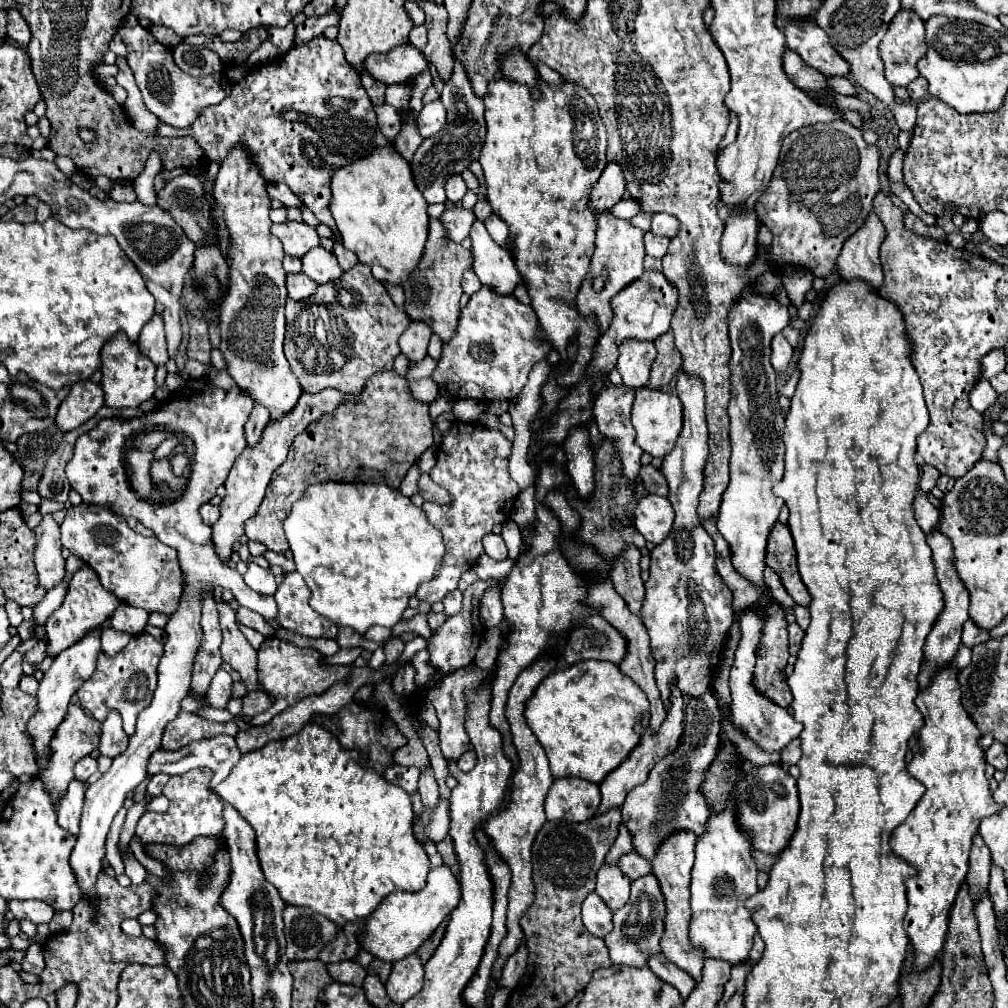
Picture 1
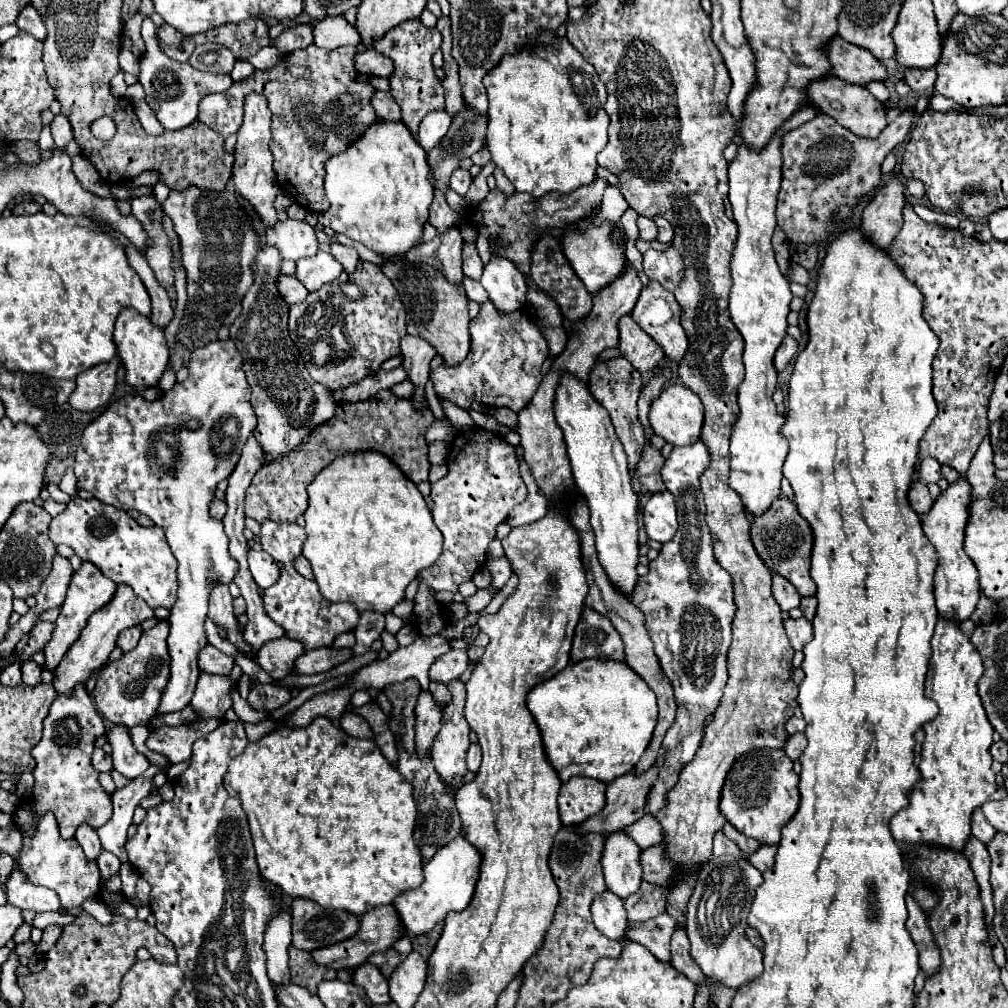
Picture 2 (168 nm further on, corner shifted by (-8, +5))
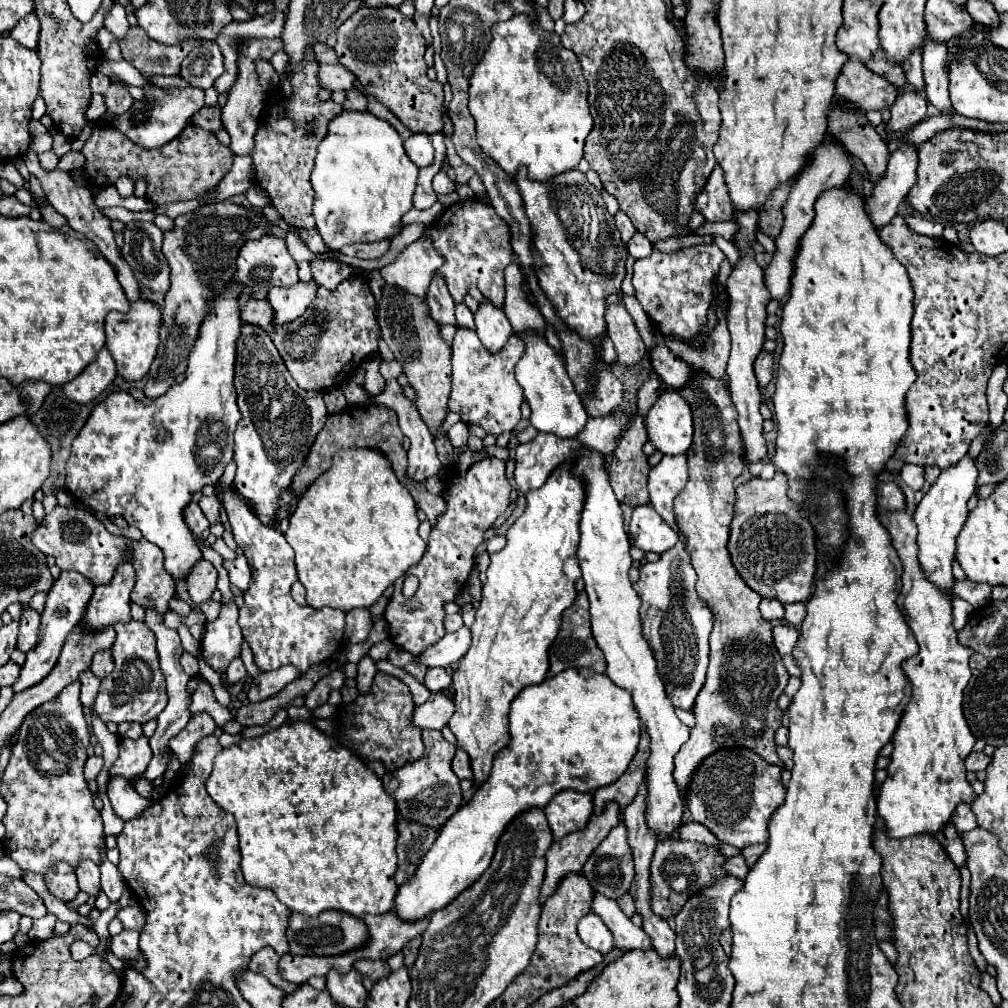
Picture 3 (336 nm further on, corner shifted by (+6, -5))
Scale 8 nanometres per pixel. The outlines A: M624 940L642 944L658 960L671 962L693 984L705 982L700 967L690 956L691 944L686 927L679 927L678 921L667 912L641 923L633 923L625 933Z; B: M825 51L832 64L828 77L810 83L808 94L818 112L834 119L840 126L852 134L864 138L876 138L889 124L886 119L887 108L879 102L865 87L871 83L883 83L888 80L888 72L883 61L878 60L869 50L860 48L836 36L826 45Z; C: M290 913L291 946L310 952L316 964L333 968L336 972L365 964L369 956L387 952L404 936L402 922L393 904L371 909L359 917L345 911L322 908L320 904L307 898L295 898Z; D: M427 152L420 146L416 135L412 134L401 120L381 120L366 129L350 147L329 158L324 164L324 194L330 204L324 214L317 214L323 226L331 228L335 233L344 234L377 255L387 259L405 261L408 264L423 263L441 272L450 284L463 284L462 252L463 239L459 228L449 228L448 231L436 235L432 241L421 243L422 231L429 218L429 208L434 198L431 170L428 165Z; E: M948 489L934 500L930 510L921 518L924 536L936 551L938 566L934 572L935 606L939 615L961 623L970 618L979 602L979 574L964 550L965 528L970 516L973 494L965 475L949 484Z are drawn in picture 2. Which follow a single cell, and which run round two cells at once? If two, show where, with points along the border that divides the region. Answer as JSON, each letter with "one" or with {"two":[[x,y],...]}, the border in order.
{"A":{"two":[[678,926],[670,937],[670,961]]},"B":{"two":[[831,73],[847,82],[864,86]]},"C":{"two":[[361,917],[358,921],[358,928],[352,935],[341,941],[318,947],[311,953]]},"D":{"two":[[421,243],[410,248],[404,254],[399,255],[396,259]]},"E":"one"}

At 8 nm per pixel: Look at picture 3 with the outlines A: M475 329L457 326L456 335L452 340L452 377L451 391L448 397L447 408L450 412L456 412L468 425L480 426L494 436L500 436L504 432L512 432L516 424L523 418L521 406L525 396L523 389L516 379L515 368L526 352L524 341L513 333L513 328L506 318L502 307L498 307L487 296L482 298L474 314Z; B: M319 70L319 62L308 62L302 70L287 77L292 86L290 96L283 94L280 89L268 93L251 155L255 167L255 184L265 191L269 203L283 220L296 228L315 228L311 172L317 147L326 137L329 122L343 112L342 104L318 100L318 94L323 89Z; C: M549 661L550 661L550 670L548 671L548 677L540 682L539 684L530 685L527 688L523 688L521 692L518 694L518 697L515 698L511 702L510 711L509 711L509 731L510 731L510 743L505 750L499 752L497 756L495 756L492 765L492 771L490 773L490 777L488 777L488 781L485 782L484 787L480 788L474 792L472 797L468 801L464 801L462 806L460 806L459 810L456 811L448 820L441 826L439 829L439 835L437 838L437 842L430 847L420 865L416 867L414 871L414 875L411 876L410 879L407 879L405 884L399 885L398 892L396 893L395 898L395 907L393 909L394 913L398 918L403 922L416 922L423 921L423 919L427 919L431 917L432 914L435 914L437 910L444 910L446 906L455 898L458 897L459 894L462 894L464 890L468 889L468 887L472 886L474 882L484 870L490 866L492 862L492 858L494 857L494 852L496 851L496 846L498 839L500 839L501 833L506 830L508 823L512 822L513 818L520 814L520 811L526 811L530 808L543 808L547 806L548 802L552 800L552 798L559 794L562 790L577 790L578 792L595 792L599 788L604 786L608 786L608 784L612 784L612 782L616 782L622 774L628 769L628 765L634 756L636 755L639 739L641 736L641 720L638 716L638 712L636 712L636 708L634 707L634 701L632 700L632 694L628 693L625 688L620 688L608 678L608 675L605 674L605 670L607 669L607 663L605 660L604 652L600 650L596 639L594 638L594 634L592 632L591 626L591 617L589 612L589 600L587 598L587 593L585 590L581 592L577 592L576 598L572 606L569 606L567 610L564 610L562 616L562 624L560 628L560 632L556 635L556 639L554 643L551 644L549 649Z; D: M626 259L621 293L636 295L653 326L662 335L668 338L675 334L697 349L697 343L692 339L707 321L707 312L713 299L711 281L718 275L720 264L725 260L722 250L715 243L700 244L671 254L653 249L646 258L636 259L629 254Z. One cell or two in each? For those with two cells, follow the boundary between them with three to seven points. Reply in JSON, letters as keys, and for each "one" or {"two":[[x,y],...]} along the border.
{"A":{"two":[[475,329],[481,343],[492,352],[499,350],[513,333]]},"B":"one","C":{"two":[[604,673],[588,667],[576,666],[567,667],[558,673],[548,676]]},"D":{"two":[[636,259],[632,264],[633,275],[631,277],[635,294]]}}

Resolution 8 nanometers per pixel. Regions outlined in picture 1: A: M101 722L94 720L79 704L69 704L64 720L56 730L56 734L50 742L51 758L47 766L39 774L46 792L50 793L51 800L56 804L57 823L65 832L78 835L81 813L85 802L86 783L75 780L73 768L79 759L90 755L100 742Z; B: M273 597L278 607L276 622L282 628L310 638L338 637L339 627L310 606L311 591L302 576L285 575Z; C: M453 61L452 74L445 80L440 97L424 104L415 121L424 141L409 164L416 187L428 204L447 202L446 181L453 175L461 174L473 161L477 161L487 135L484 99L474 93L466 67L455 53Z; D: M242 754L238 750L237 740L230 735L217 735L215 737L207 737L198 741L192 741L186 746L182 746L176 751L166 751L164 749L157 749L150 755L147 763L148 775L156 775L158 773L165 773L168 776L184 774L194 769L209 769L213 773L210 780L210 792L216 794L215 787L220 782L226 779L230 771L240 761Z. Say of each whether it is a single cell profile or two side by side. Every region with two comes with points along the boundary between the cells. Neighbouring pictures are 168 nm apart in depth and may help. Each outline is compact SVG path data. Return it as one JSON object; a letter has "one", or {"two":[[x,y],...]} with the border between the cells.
{"A":{"two":[[74,780],[67,785],[65,791],[57,799],[56,804]]},"B":"one","C":{"two":[[439,97],[445,108],[446,122],[439,131],[424,139]]},"D":"one"}

